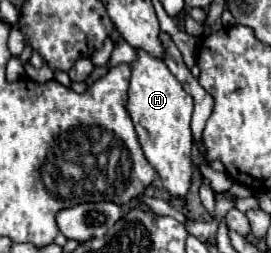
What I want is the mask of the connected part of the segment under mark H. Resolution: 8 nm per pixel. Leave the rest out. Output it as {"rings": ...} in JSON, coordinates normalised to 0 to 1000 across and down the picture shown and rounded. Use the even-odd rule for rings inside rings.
{"rings":[[[513,198],[506,245],[483,253],[483,340],[476,340],[469,435],[498,490],[535,625],[587,688],[609,751],[646,783],[690,775],[712,688],[727,672],[727,648],[705,625],[712,545],[697,506],[705,451],[712,451],[712,387],[675,356],[675,340],[624,285],[601,237],[579,237],[542,206]]]}

